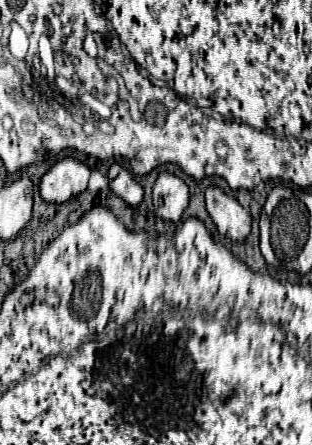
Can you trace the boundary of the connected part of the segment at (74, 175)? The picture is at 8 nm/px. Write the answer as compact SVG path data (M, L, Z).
M62 159L40 179L40 195L48 203L64 203L86 191L90 167L76 159Z

